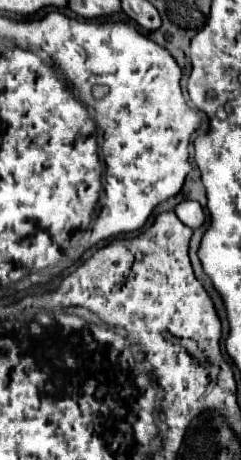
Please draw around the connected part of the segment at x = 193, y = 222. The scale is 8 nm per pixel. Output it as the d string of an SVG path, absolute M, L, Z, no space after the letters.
M186 199L180 205L176 205L176 215L190 229L198 229L204 223L204 211L202 211L200 203L196 203L196 201L188 201Z

